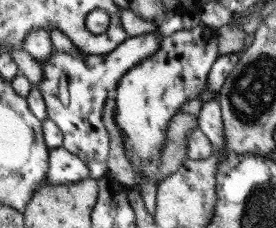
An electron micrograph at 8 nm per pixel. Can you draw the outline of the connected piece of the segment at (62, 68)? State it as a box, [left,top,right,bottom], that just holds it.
[37,31,162,180]

